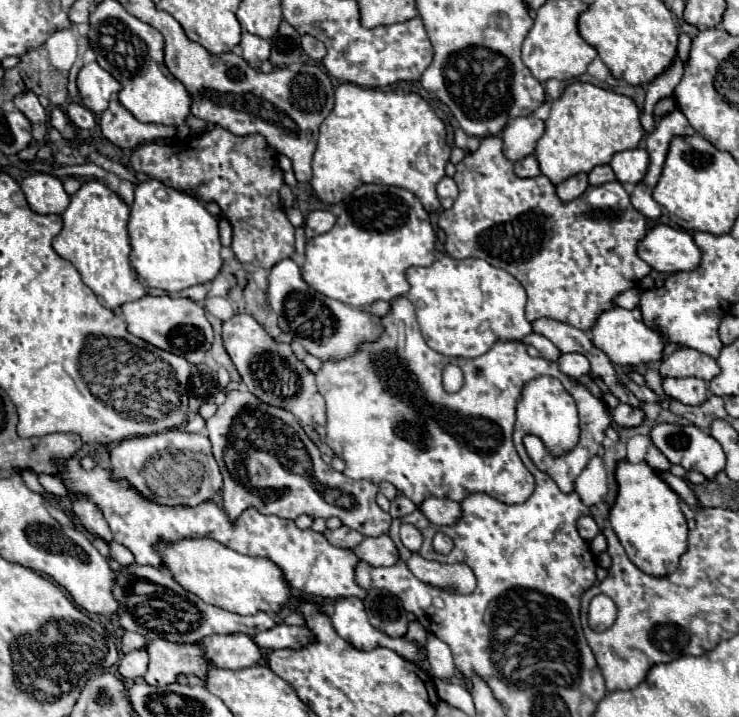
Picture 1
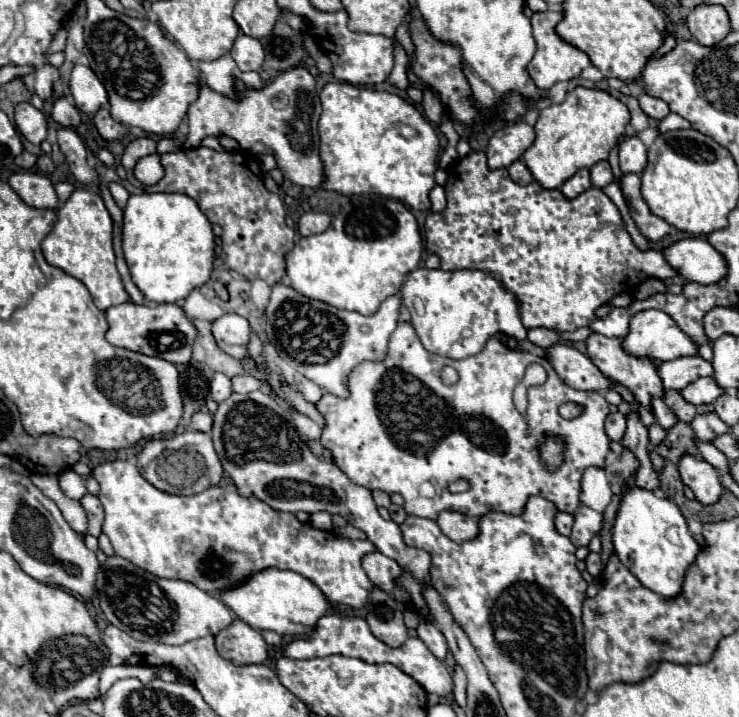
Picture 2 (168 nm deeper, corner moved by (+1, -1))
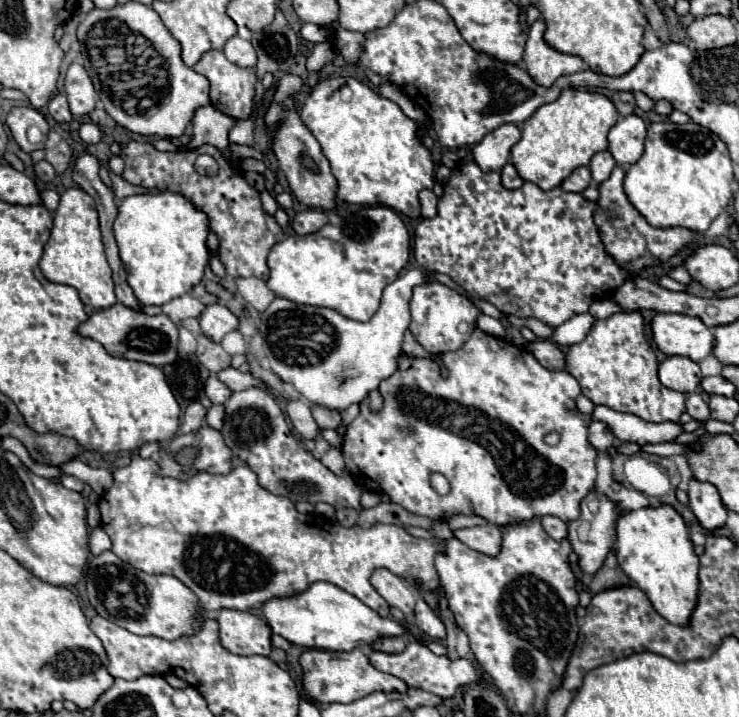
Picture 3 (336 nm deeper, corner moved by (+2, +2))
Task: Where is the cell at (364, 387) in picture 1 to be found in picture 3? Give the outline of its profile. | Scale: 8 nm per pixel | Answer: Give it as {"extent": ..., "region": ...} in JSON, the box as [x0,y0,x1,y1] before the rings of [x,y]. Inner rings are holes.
{"extent":[341,328,597,526],"region":[[[479,328],[471,332],[471,338],[459,350],[447,352],[443,360],[449,370],[447,378],[427,358],[401,356],[397,372],[379,386],[385,400],[383,410],[373,414],[367,400],[361,402],[361,414],[347,426],[341,448],[345,464],[357,482],[369,490],[385,492],[391,502],[431,520],[455,514],[477,514],[495,526],[513,526],[541,516],[557,516],[563,522],[577,520],[579,504],[595,488],[597,478],[597,450],[587,440],[591,416],[581,414],[575,406],[575,398],[581,394],[579,382],[565,370],[543,368],[533,354],[505,340],[501,344],[499,338]],[[553,430],[559,432],[561,440],[549,446],[545,436]],[[431,472],[441,472],[449,480],[449,494],[439,496],[431,488]]]}

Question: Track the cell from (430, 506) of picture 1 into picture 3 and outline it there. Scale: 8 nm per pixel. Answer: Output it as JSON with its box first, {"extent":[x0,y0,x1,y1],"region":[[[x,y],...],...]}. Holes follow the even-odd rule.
{"extent":[455,524,501,556],"region":[[[493,524],[457,530],[455,538],[467,544],[471,550],[483,552],[485,556],[497,556],[501,548],[501,530]]]}

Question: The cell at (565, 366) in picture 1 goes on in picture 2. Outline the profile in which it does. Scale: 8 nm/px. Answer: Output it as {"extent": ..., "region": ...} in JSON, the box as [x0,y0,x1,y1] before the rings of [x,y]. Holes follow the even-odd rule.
{"extent":[548,345,634,403],"region":[[[554,345],[548,349],[548,357],[550,363],[554,367],[554,371],[558,373],[558,377],[568,383],[574,389],[582,389],[582,391],[608,391],[614,389],[616,393],[622,395],[624,401],[634,403],[634,395],[632,391],[628,391],[628,387],[620,387],[620,383],[612,383],[612,379],[604,379],[604,375],[600,375],[600,371],[596,371],[596,365],[578,349],[570,347],[570,345]]]}

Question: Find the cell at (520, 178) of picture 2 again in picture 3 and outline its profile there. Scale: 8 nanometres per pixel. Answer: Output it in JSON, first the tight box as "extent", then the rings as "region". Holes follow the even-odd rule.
{"extent":[501,164,523,190],"region":[[[505,164],[505,166],[501,168],[501,184],[503,184],[505,188],[509,188],[509,190],[517,190],[517,188],[523,184],[523,180],[521,180],[521,176],[517,174],[517,170],[515,170],[513,164]]]}

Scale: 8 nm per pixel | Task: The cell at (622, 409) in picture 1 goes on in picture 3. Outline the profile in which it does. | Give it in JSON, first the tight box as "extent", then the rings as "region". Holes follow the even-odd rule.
{"extent":[589,420,615,452],"region":[[[597,420],[591,422],[591,426],[589,426],[589,444],[595,450],[599,450],[599,452],[609,450],[611,444],[613,444],[613,440],[615,440],[613,434],[609,432],[609,428],[603,422],[597,422]]]}

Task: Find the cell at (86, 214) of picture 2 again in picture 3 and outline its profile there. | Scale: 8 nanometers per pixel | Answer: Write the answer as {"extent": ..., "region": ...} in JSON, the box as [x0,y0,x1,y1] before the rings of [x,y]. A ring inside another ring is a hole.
{"extent":[39,188,117,310],"region":[[[67,188],[61,194],[59,206],[53,216],[53,230],[45,244],[43,256],[39,260],[39,268],[47,280],[55,284],[73,286],[79,292],[81,302],[93,310],[109,308],[117,302],[113,292],[115,284],[111,278],[111,268],[107,264],[103,242],[101,242],[95,202],[81,188]]]}

